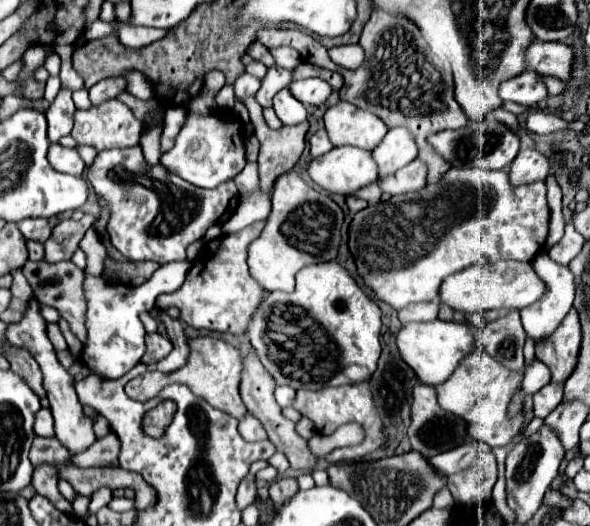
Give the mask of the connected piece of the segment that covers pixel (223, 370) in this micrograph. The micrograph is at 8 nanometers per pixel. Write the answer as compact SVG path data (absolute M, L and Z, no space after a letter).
M196 337L196 339L188 339L188 347L190 347L190 355L186 361L186 367L174 371L170 375L170 379L174 383L184 383L190 387L190 391L194 391L194 395L200 395L200 399L206 399L212 407L240 419L246 413L246 407L240 399L238 393L238 383L240 383L240 371L242 371L242 355L238 349L234 349L232 345L228 345L222 339L214 339L214 337Z

